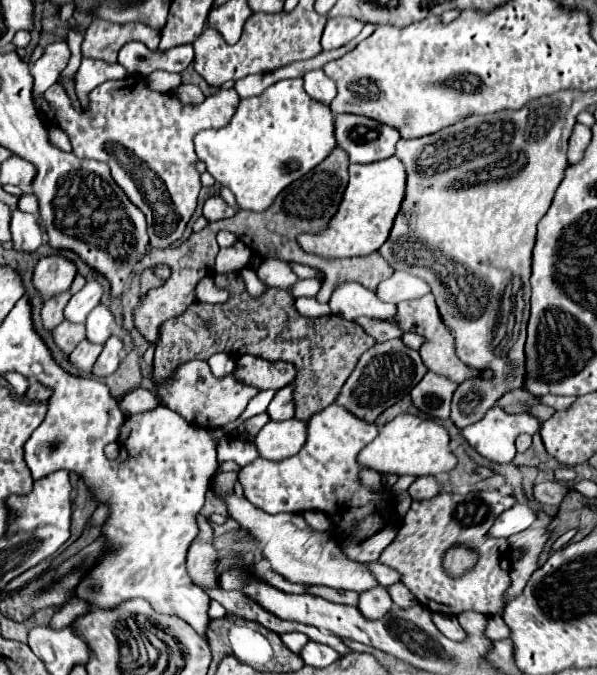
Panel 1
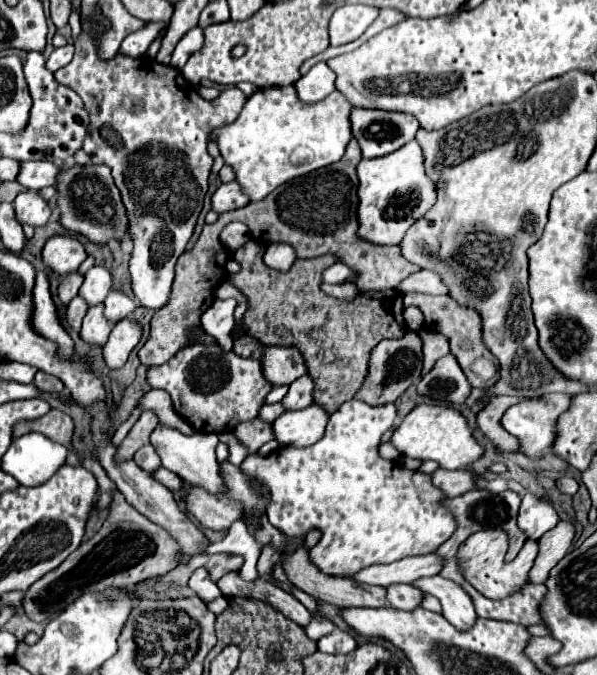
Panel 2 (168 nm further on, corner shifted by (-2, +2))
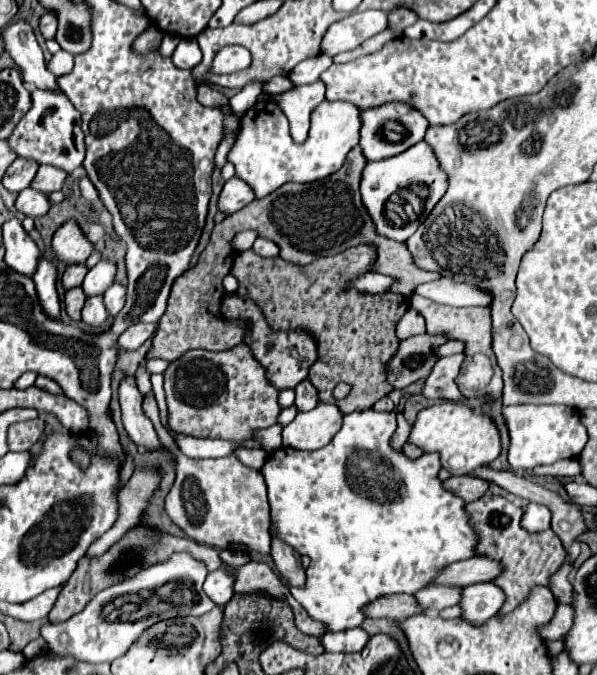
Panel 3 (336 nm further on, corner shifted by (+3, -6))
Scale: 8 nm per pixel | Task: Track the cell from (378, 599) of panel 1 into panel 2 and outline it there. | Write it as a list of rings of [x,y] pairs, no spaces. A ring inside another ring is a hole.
[[[389,585],[387,589],[387,601],[391,607],[395,609],[403,609],[403,611],[413,611],[421,605],[425,593],[421,593],[421,589],[417,589],[415,585]]]

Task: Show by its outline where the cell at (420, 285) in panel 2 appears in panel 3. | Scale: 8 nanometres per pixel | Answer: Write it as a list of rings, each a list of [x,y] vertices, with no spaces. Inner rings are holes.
[[[440,277],[436,281],[418,285],[416,293],[430,301],[436,301],[442,305],[452,305],[452,307],[466,307],[466,305],[488,307],[490,305],[488,293],[484,293],[472,285],[466,285],[466,283],[458,283],[448,277]]]

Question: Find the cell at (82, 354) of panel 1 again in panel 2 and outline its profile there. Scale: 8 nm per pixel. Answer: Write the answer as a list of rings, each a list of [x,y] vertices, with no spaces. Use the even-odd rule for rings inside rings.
[[[95,305],[89,307],[85,319],[83,319],[83,329],[81,329],[81,337],[87,343],[97,343],[97,345],[105,345],[107,337],[111,333],[111,323],[105,319],[103,315],[103,305]]]

